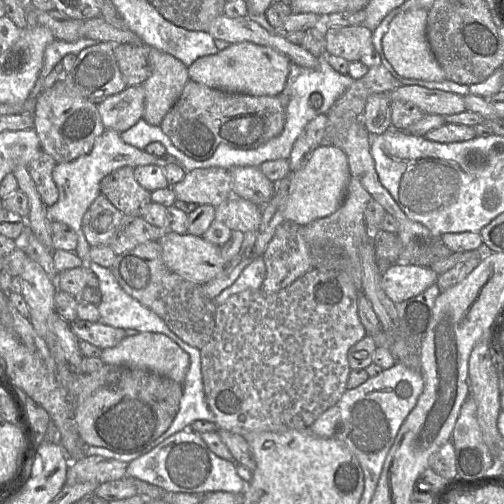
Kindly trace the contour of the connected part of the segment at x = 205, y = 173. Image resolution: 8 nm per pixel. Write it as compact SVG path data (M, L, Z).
M196 168L186 172L173 190L177 200L217 207L232 195L231 177L224 168Z

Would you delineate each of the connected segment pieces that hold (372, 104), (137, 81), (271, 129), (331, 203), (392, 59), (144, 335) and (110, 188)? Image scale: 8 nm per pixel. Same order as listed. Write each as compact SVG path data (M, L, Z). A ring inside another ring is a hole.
M388 93L371 94L365 103L361 119L372 136L391 128L391 108Z
M115 44L114 55L126 86L142 85L150 76L146 44Z
M189 80L159 127L180 151L196 160L207 160L220 144L237 149L255 149L279 136L285 122L286 106L279 95L232 93Z
M320 145L304 166L290 176L284 219L303 226L333 214L343 203L350 178L346 154L334 145Z
M412 9L396 15L382 38L382 49L388 62L404 78L443 81L446 74L437 62L427 39L427 13L424 9Z
M140 332L135 336L126 336L116 346L102 349L100 359L106 365L153 371L180 383L182 386L190 366L189 355L168 336L156 332Z
M123 166L104 177L100 183L100 193L103 194L125 216L141 216L144 208L151 202L151 192L143 188L134 176L132 166Z

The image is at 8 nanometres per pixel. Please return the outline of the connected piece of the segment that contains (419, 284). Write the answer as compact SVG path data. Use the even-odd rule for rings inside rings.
M394 263L382 273L381 283L388 298L398 304L437 283L438 276L429 266Z

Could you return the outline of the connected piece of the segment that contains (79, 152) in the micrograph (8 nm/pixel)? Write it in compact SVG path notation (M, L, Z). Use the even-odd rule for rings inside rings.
M57 81L36 99L34 130L40 139L42 151L52 156L57 163L62 163L88 154L105 127L97 104L68 89L62 81Z

